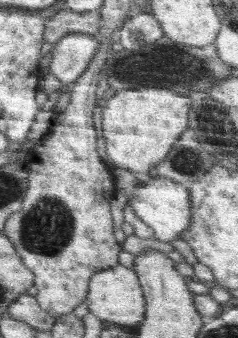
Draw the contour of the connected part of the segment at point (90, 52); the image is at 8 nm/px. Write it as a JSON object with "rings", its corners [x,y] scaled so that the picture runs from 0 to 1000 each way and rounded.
{"rings":[[[311,98],[261,112],[218,154],[206,216],[277,251],[336,240],[420,154],[420,107]]]}

